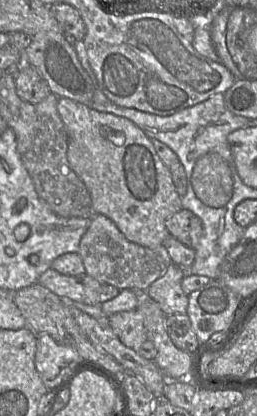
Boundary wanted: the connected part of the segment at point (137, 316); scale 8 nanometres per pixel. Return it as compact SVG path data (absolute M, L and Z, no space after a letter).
M137 309L117 312L108 318L105 317L105 321L119 340L136 352L147 340L143 316Z

